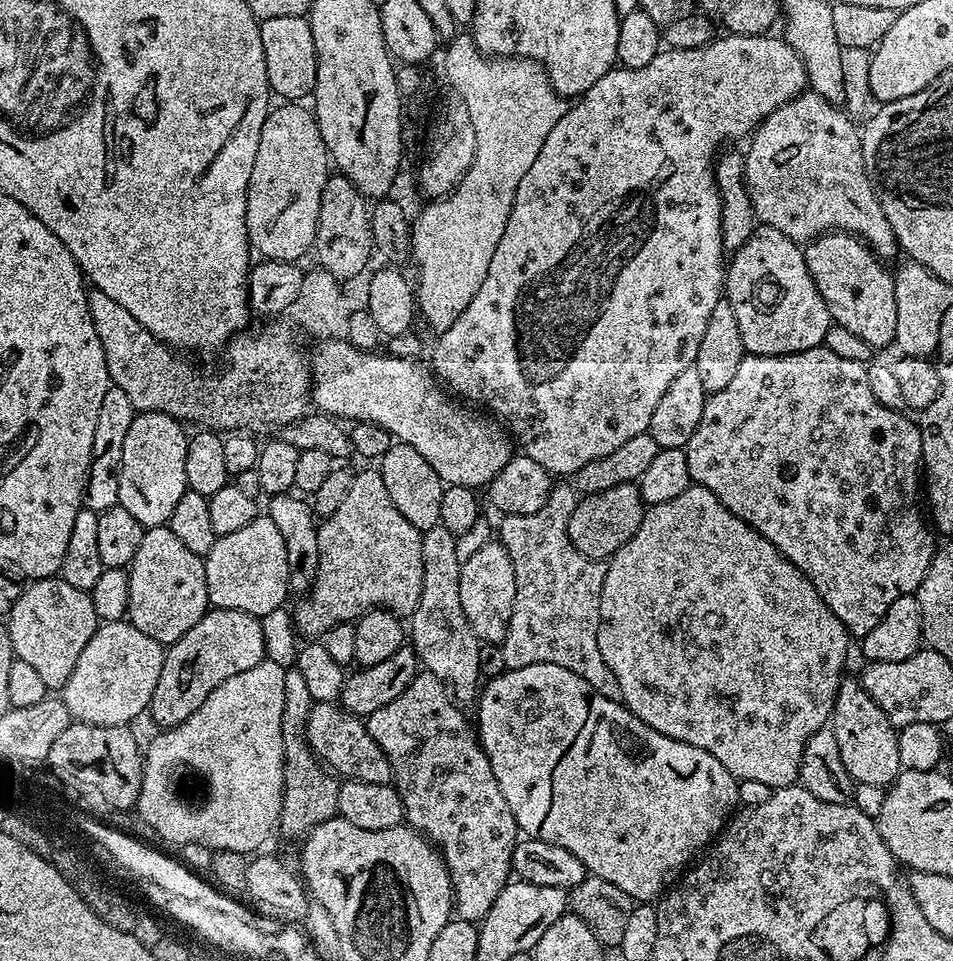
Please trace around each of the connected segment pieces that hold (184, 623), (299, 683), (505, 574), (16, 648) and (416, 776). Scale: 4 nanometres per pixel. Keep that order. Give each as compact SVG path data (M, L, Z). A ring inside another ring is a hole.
M166 526L145 528L142 543L126 571L130 582L126 619L142 630L142 634L150 634L150 638L162 645L167 646L182 638L182 634L201 620L210 607L202 557L189 550Z
M295 666L287 667L284 676L284 710L281 717L285 742L283 804L278 826L288 836L305 835L312 826L331 820L337 813L339 781L324 768L313 755L307 741L301 738L313 703L302 674Z
M489 542L475 551L461 566L461 586L459 597L462 598L462 609L477 638L486 644L503 645L506 638L506 630L510 626L510 614L514 610L514 594L516 583L514 582L514 562L510 562L510 554L498 542Z
M59 575L33 580L27 586L6 617L12 651L15 659L27 662L41 676L48 689L60 690L70 674L74 674L78 654L86 650L86 642L96 633L94 602L89 593L70 586L70 582L61 580Z
M421 670L394 702L386 702L382 710L374 710L374 714L367 716L366 723L370 738L382 746L382 754L386 754L392 767L392 784L402 798L407 827L420 833L444 860L452 883L455 915L461 920L479 922L513 875L512 855L518 829L514 814L510 814L510 805L502 798L502 790L498 790L498 778L494 778L477 729L470 720L468 725L463 714L447 684L434 673Z

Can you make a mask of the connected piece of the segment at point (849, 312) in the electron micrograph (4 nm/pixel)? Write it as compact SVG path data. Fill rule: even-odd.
M826 232L807 241L803 249L810 278L814 278L833 321L846 326L874 350L891 345L898 330L898 302L894 298L896 278L884 269L885 261L850 232Z

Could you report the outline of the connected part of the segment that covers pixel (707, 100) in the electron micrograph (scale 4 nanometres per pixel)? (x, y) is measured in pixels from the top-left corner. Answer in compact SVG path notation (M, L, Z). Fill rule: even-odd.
M721 35L713 40L712 43L703 44L702 47L694 50L682 50L681 48L662 50L646 66L638 66L637 68L614 66L609 72L602 74L602 78L598 78L598 82L594 82L594 86L590 86L590 90L582 93L575 103L569 107L568 112L562 114L562 118L558 118L558 123L554 126L554 130L550 130L550 134L546 134L546 142L542 142L542 150L538 150L538 158L534 158L534 163L530 165L530 170L526 170L526 175L523 176L522 182L518 182L518 190L514 194L514 206L510 210L510 218L506 218L506 230L502 230L502 238L498 242L497 248L494 249L494 258L490 258L490 270L486 270L486 278L482 278L482 282L478 286L478 294L474 294L470 298L470 306L466 306L466 310L462 310L462 314L458 314L458 322L454 322L454 326L450 326L445 332L439 333L437 340L440 341L437 342L436 349L432 352L431 371L457 397L463 398L465 401L473 400L473 402L468 401L473 405L485 404L493 412L489 413L497 421L506 425L507 431L514 437L515 443L517 445L520 443L524 447L521 448L523 455L534 458L534 462L538 462L538 466L545 468L553 477L575 477L576 472L582 470L582 466L586 466L586 462L594 462L594 458L602 458L606 454L611 454L613 450L618 450L618 446L623 446L624 443L630 442L630 438L638 438L638 434L647 432L650 426L650 418L654 418L654 410L658 407L662 394L666 394L666 389L670 386L670 382L674 382L674 378L678 378L678 374L682 374L682 370L695 365L698 346L702 346L702 333L706 330L706 321L710 319L714 306L718 306L718 302L722 299L722 293L726 288L726 249L722 242L720 192L716 188L716 174L714 171L716 157L721 149L727 145L724 144L727 140L736 140L739 136L744 135L744 137L747 137L755 129L756 125L762 123L771 112L778 110L786 102L790 102L808 88L808 74L802 58L788 45L787 40L779 35L776 35L777 37L774 35Z

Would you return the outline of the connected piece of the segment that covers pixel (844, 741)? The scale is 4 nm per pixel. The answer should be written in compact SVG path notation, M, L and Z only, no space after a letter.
M841 679L830 721L834 739L838 742L838 751L842 754L842 766L846 766L846 774L850 774L856 784L893 784L902 771L898 758L898 729L892 725L882 706L870 698L859 679L848 679Z

